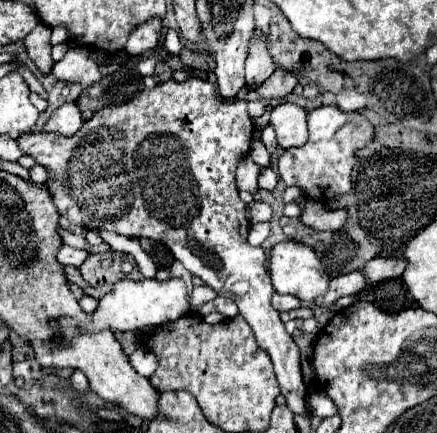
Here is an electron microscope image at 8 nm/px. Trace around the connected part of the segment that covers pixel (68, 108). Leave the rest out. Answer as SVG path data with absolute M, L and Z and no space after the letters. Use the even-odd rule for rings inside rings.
M66 102L50 114L48 122L44 124L44 130L60 134L60 136L72 136L82 126L82 122L84 120L80 116L78 106L74 102Z

